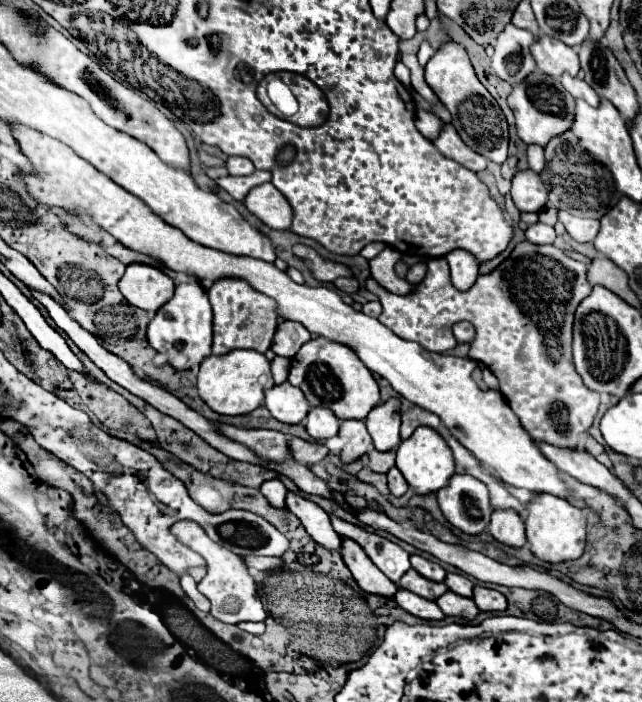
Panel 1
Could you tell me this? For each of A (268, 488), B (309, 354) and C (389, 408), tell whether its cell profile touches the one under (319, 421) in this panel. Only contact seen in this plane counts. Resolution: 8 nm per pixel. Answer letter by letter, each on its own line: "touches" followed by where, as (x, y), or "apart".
A: apart
B: touches (328, 409)
C: apart

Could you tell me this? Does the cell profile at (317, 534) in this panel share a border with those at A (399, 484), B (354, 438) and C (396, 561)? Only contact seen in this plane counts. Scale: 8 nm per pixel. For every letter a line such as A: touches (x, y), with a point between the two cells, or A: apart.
A: apart
B: apart
C: touches (332, 525)

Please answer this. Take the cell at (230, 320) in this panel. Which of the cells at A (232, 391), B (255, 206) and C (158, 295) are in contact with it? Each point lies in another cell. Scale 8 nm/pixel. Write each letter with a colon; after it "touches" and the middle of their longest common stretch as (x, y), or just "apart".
A: touches (238, 348)
B: apart
C: apart

